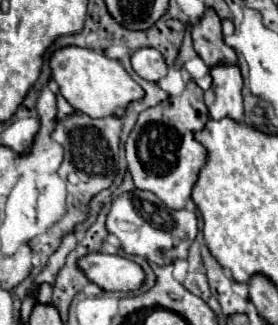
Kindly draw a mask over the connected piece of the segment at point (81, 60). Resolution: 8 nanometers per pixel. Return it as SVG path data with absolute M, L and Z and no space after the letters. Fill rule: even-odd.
M64 47L50 57L52 79L58 83L62 97L80 113L100 119L116 115L118 109L126 109L130 103L144 97L144 89L126 73L126 69L108 59L102 51L82 49L82 47Z

